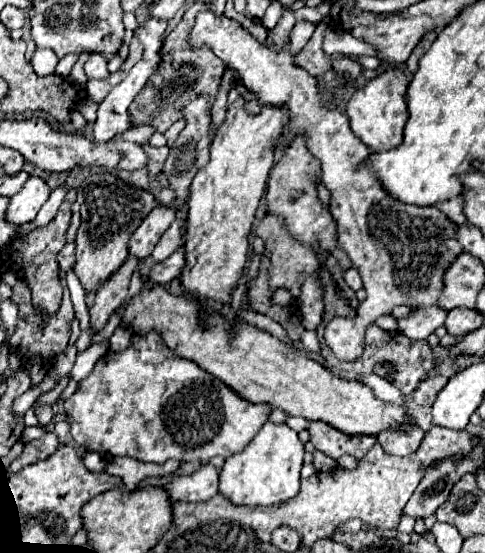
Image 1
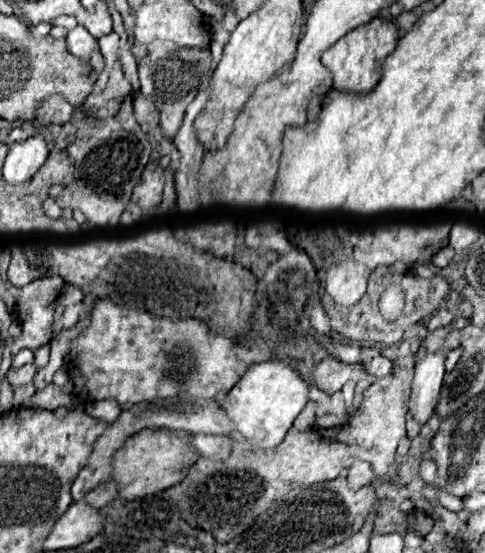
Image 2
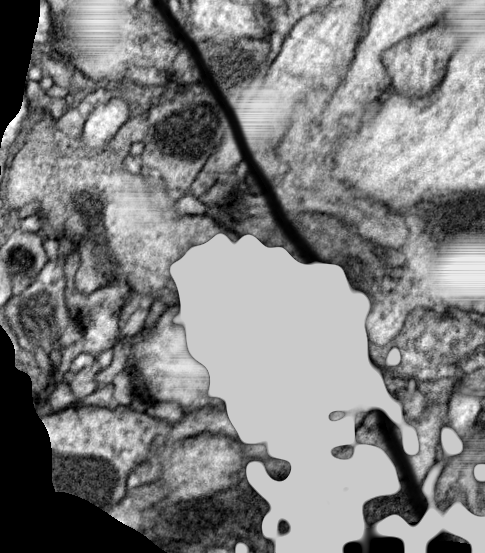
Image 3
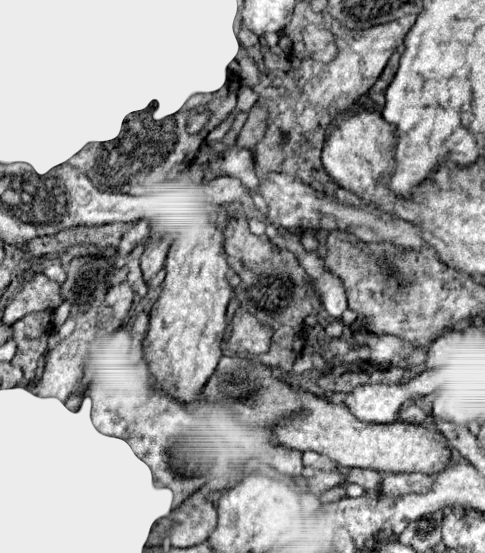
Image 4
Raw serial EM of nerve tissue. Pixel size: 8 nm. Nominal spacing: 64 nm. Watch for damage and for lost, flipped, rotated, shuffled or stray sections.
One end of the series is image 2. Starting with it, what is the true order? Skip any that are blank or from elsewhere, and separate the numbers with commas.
2, 3, 1, 4

